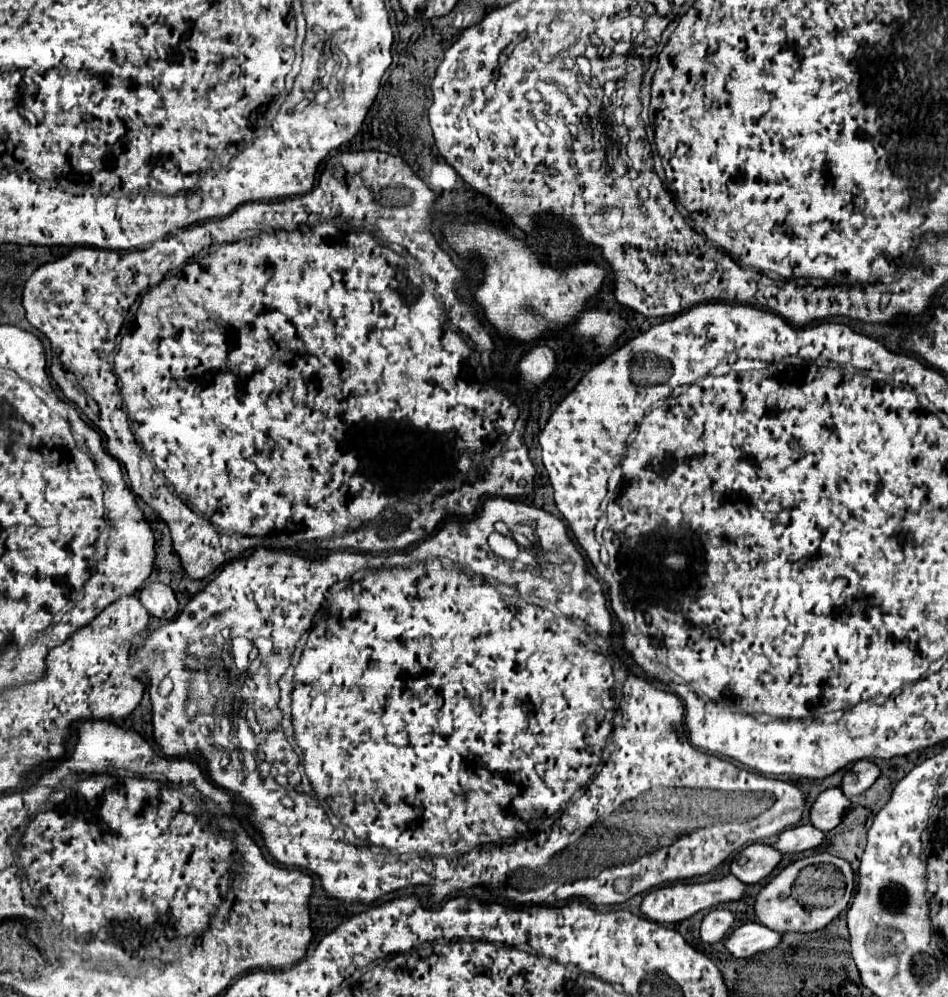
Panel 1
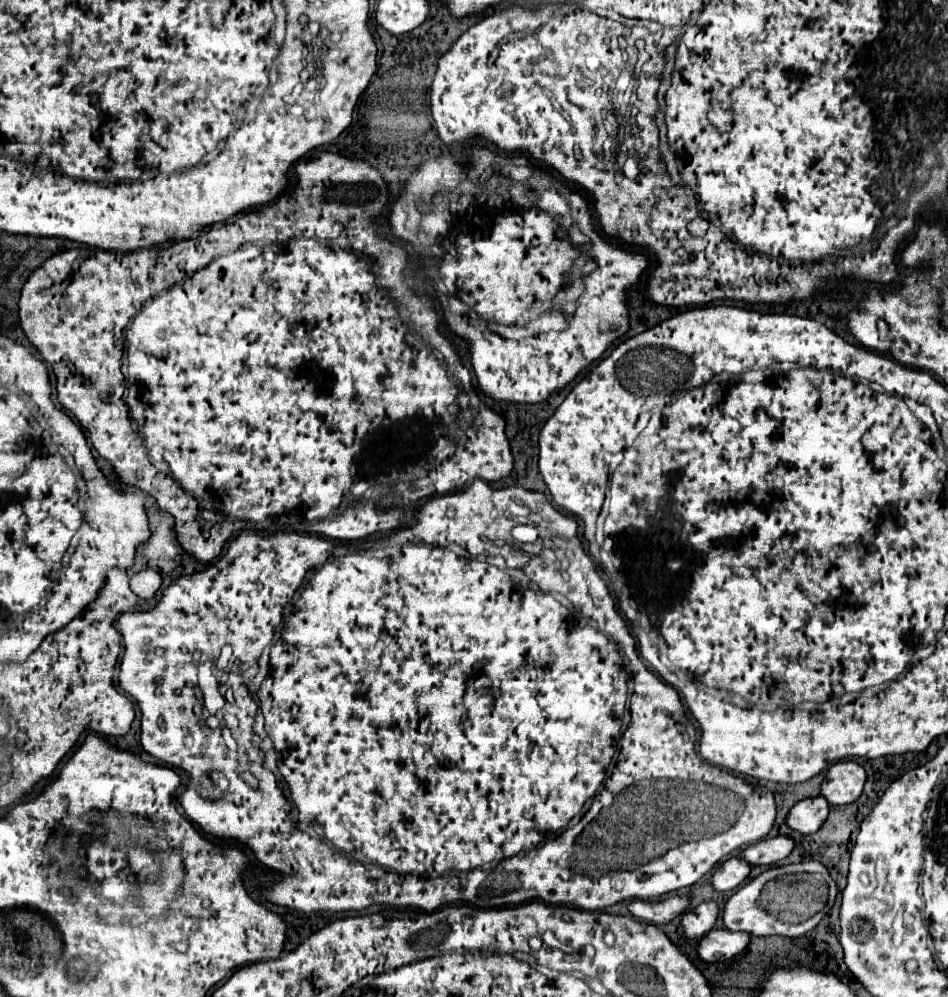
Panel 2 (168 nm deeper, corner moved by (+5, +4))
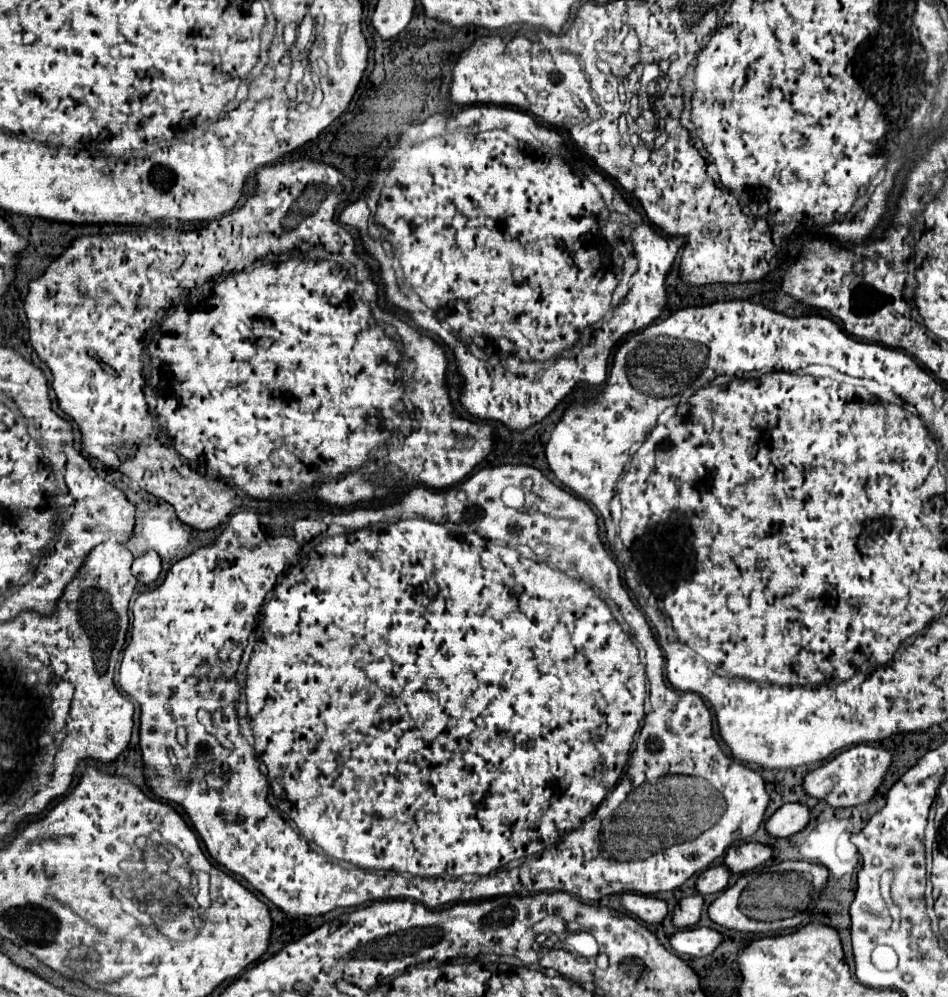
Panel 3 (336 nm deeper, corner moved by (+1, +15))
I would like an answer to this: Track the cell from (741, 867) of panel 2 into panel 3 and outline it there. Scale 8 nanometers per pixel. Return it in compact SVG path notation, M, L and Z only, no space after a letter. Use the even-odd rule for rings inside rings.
M722 864L718 866L712 866L708 870L704 870L698 880L696 880L696 892L702 894L702 896L708 896L708 894L718 894L722 892L726 886L728 886L728 870L722 868Z

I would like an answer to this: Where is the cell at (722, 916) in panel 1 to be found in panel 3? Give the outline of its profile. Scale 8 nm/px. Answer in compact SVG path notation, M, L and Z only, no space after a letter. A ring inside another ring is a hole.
M694 894L694 896L686 896L678 902L678 906L674 908L672 912L672 924L676 928L692 928L698 920L700 920L700 914L702 914L702 902L704 898L700 894Z

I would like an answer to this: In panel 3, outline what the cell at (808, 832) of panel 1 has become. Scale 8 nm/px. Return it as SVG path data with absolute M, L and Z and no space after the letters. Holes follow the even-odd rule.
M746 842L740 846L728 848L724 856L724 866L730 870L730 874L746 874L764 864L772 856L772 848L756 842Z

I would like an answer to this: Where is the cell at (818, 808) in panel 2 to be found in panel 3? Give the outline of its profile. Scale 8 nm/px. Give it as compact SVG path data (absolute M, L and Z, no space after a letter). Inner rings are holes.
M784 804L766 822L766 834L772 838L788 838L808 824L808 808L802 804Z

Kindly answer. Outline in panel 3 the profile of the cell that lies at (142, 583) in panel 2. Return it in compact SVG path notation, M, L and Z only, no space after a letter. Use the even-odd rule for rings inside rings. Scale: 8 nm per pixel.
M150 550L150 552L146 552L144 556L136 558L134 564L132 564L132 572L134 572L134 576L136 576L140 582L144 582L144 584L154 582L154 580L158 578L160 570L162 570L162 566L160 566L160 558L158 558L158 554L156 554L154 550Z

